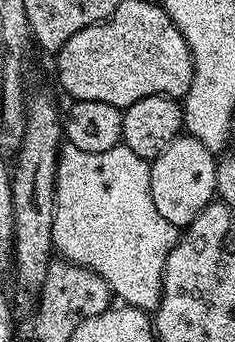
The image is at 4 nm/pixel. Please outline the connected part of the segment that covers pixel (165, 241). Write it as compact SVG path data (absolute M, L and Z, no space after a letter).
M76 145L62 146L61 156L57 158L53 249L65 262L101 275L110 292L121 298L118 300L122 304L153 313L161 303L161 282L167 257L177 244L179 235L176 230L167 229L163 217L159 217L155 201L147 197L146 180L133 176L133 163L135 157L124 145L106 151L84 151Z

